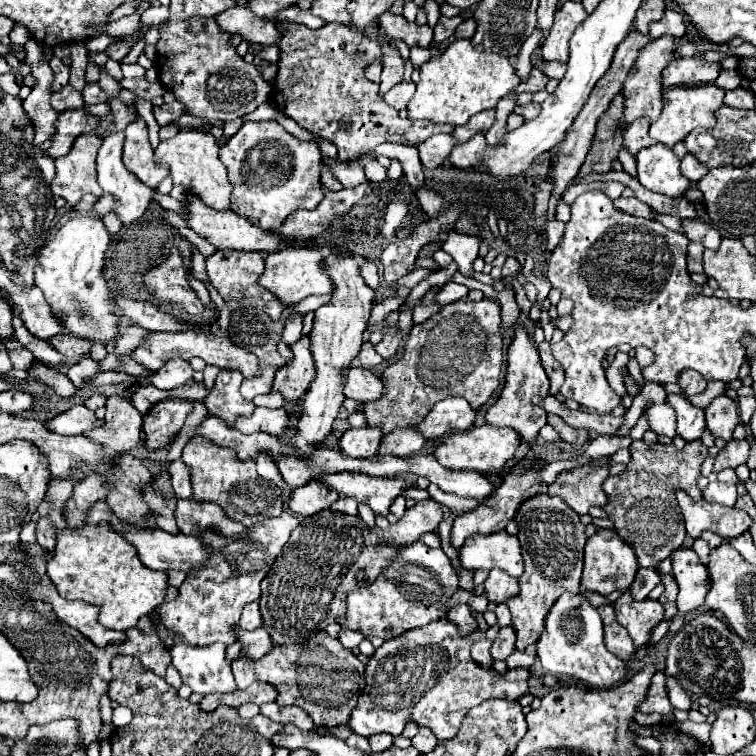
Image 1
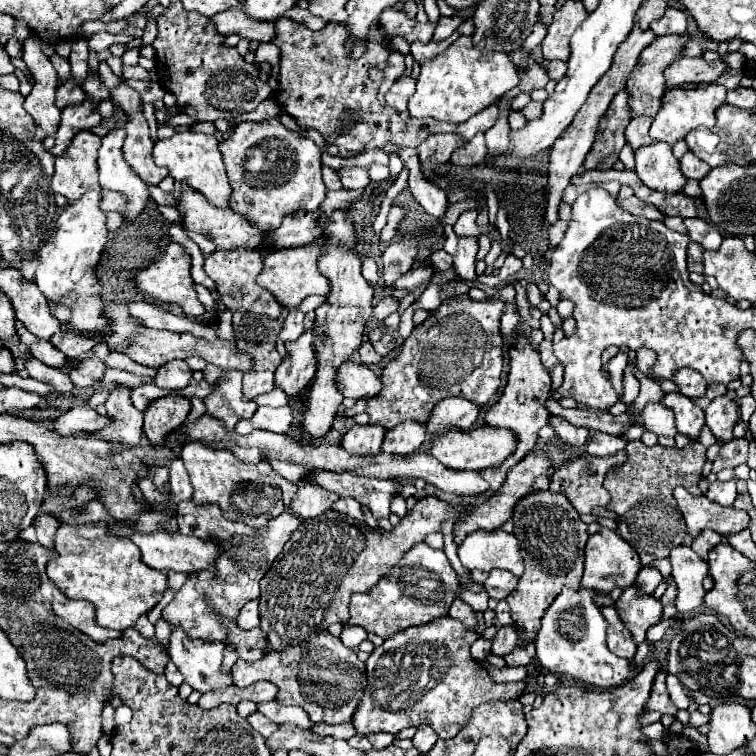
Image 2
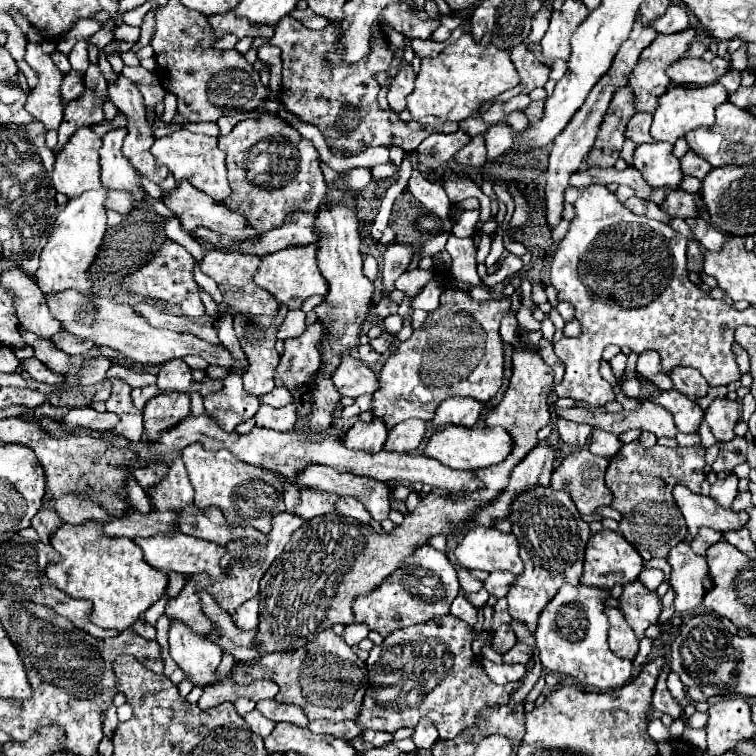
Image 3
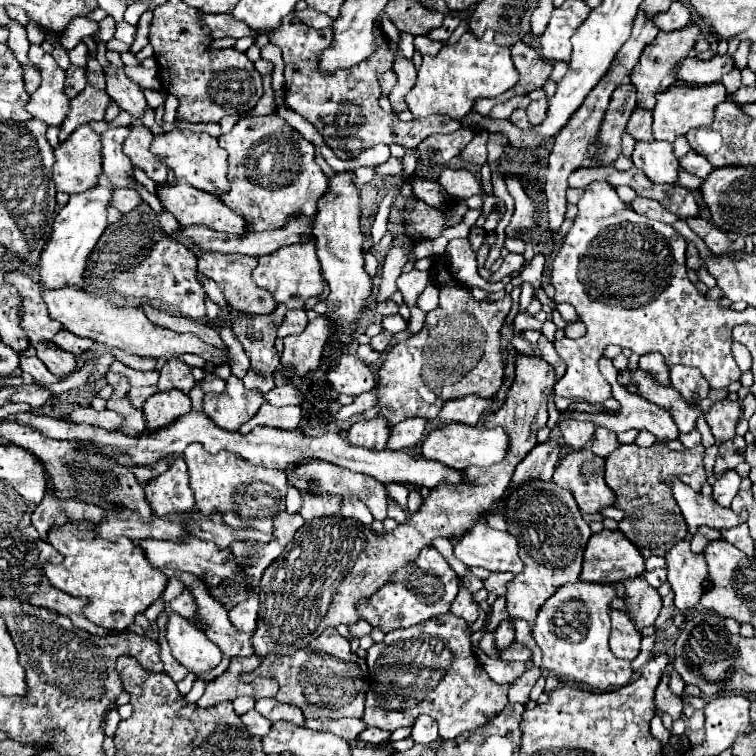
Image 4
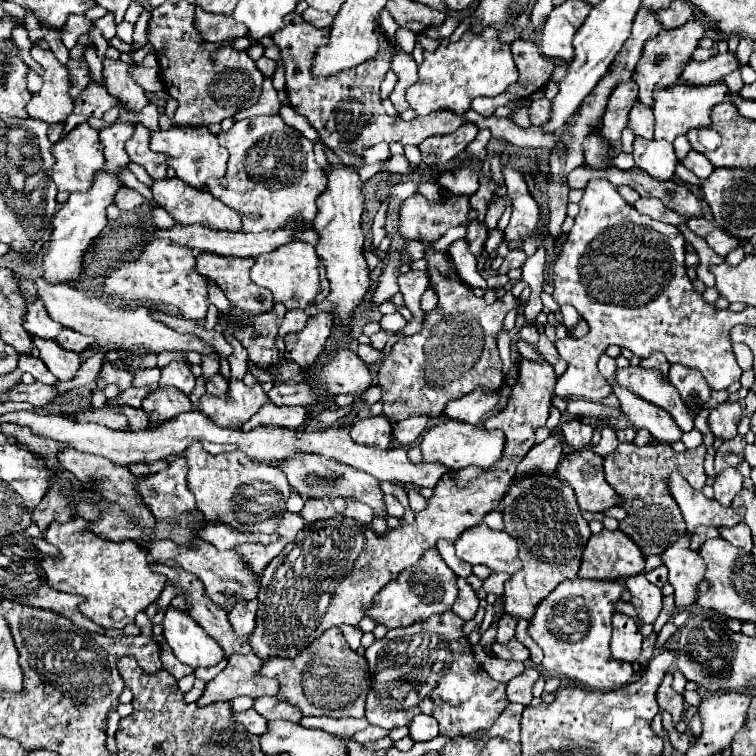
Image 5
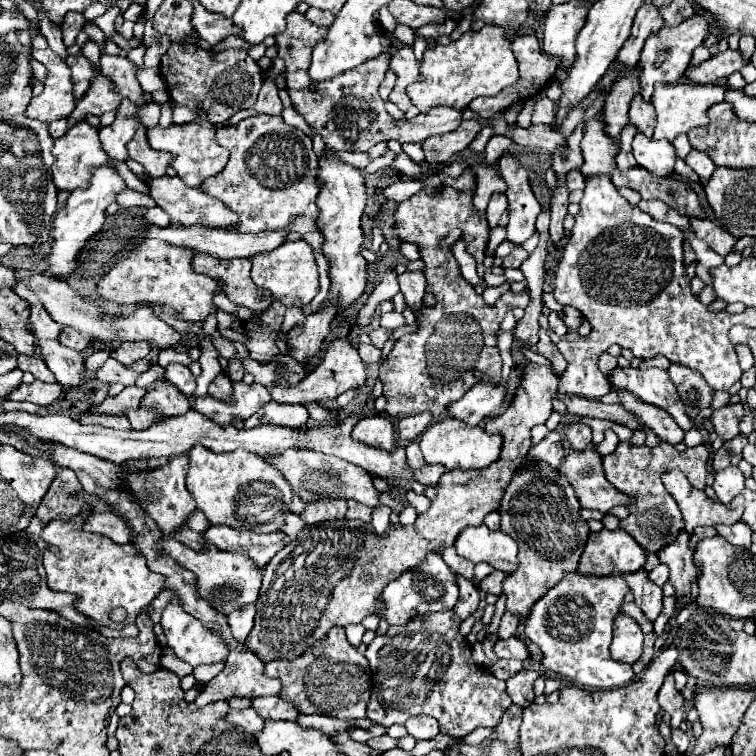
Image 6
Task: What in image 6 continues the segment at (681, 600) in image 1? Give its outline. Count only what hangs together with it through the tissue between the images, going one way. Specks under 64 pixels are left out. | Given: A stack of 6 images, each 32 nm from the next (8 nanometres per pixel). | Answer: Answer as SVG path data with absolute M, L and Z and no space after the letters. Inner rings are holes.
M682 530L678 534L678 540L656 552L660 562L664 562L670 568L670 584L676 588L676 596L686 596L686 602L690 602L690 582L700 574L692 560L688 538L690 536Z

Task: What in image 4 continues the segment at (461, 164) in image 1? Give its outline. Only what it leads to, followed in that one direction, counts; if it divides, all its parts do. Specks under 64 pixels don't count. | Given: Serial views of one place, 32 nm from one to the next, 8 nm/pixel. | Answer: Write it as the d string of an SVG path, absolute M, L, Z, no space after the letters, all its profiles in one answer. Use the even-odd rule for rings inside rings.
M480 130L474 140L462 150L462 158L466 162L474 162L474 164L484 164L486 162L486 142L488 142L488 130Z

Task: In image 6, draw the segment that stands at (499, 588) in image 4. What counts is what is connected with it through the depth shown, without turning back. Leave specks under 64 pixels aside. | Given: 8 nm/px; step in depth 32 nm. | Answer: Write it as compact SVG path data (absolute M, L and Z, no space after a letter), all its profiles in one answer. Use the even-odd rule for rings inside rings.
M492 572L490 576L486 576L484 580L480 580L478 588L486 594L494 594L494 596L500 596L502 594L502 580L504 580L504 574L502 572Z

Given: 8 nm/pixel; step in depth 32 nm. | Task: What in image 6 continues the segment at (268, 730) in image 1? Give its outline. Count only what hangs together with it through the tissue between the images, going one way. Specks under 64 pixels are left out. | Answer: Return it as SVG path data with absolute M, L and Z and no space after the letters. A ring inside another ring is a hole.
M244 708L244 710L230 710L226 714L226 720L230 720L230 724L238 724L242 726L246 732L254 734L264 726L264 720L254 712L254 708Z

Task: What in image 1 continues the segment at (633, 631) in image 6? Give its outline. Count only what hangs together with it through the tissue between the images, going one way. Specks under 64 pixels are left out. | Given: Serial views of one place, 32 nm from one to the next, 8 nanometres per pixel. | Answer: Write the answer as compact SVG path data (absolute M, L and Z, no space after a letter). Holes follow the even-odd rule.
M600 606L598 608L602 620L604 620L604 638L606 638L606 648L616 654L622 660L630 660L636 652L634 642L630 640L630 634L626 628L622 628L616 620L616 612L612 606Z

